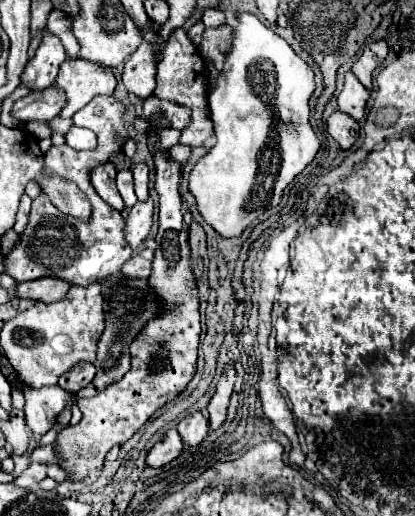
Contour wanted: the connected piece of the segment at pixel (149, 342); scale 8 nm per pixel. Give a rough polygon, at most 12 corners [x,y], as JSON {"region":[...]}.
{"region":[[154,153],[160,227],[150,287],[164,311],[132,367],[78,399],[56,439],[72,481],[104,465],[196,373],[200,313],[178,195]]}

